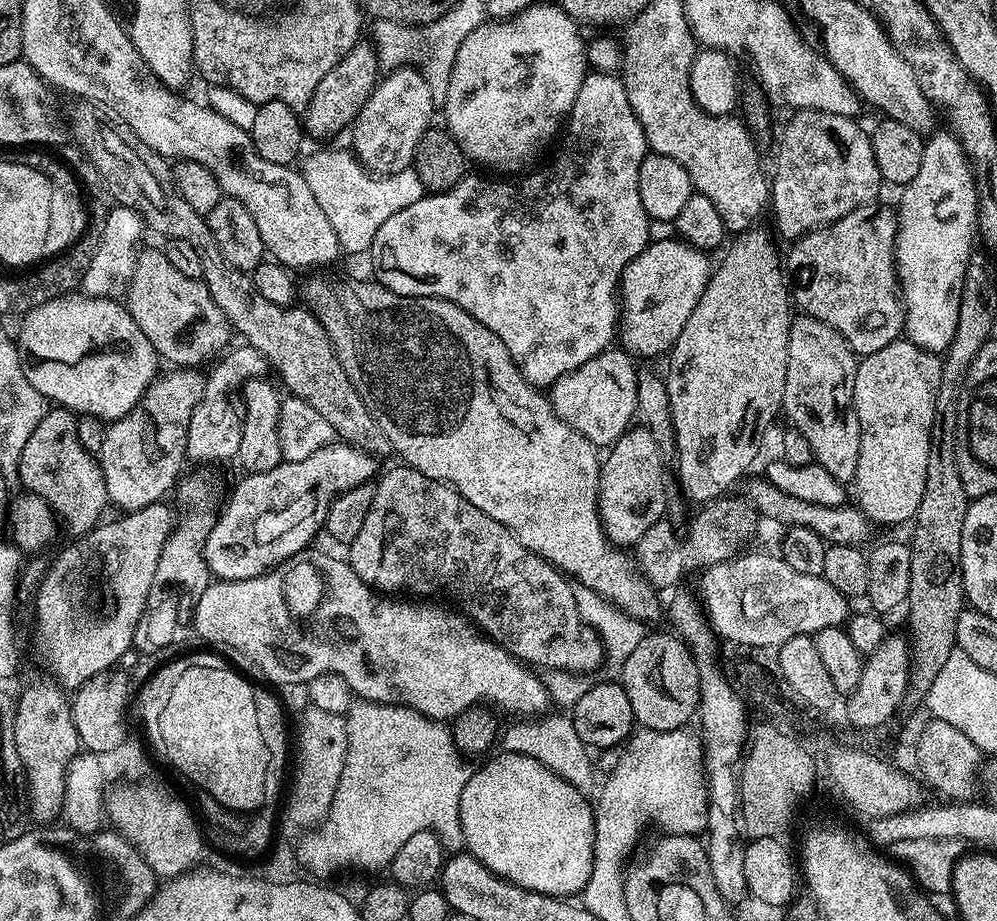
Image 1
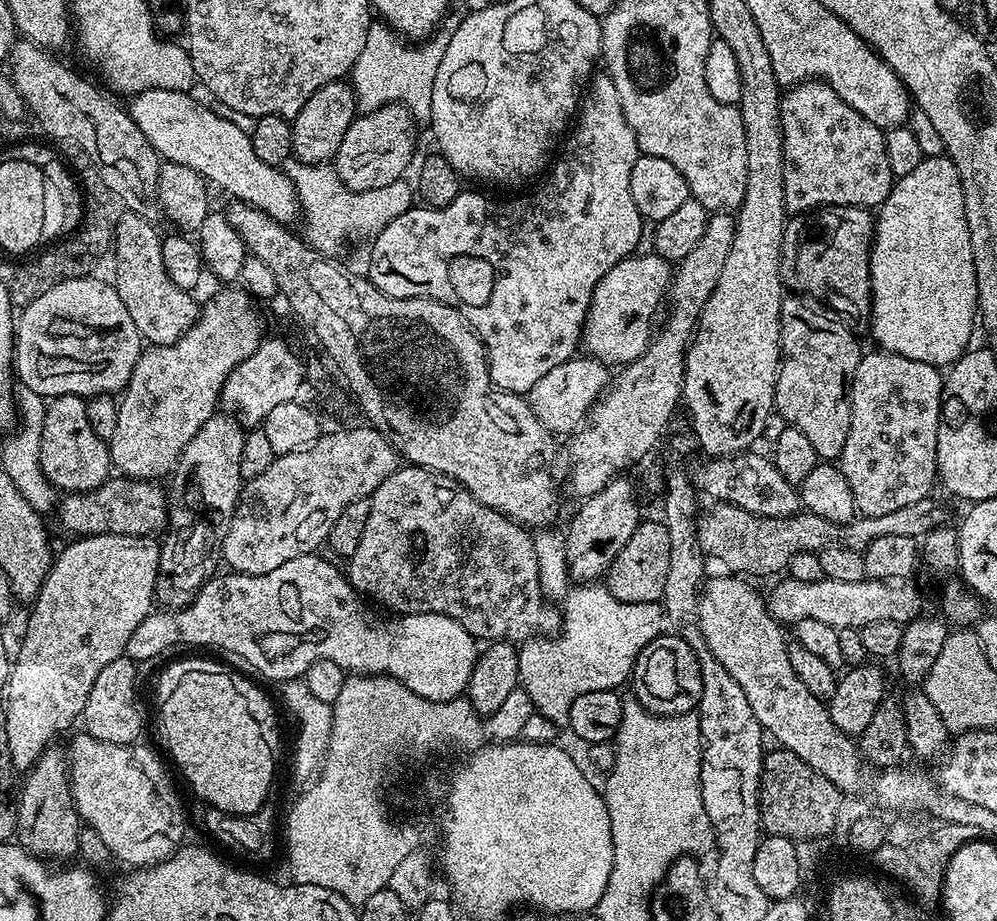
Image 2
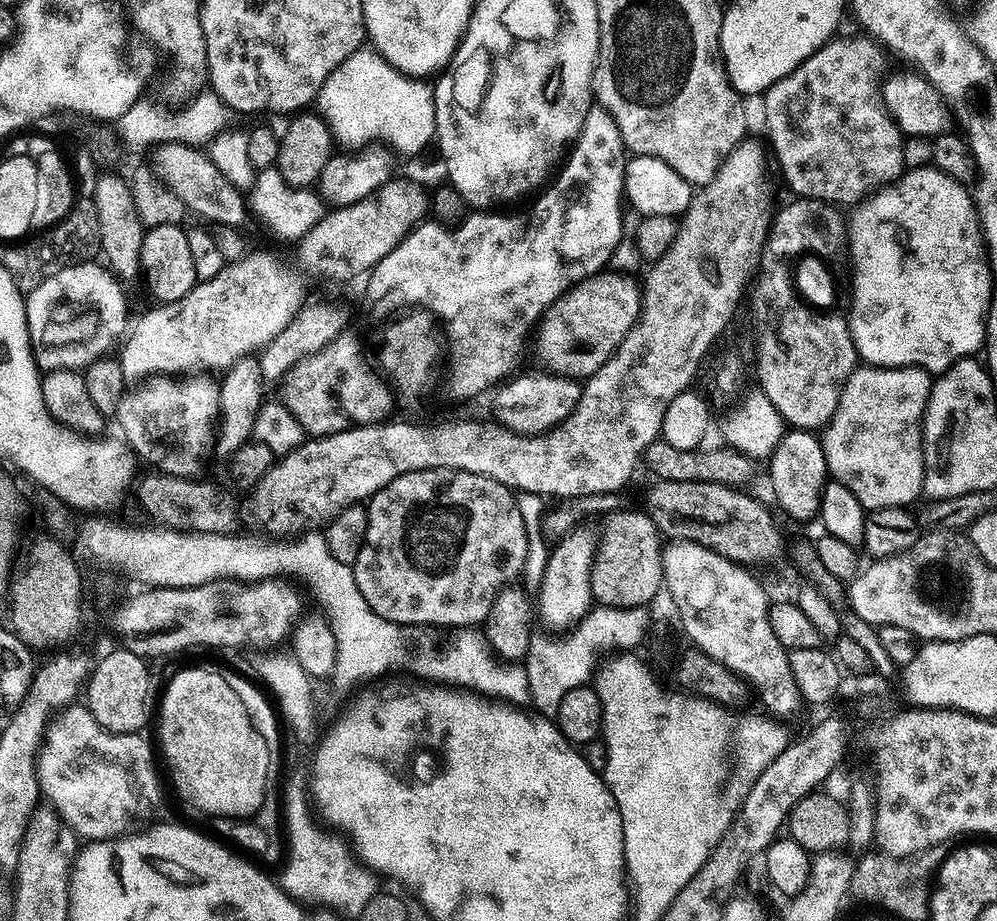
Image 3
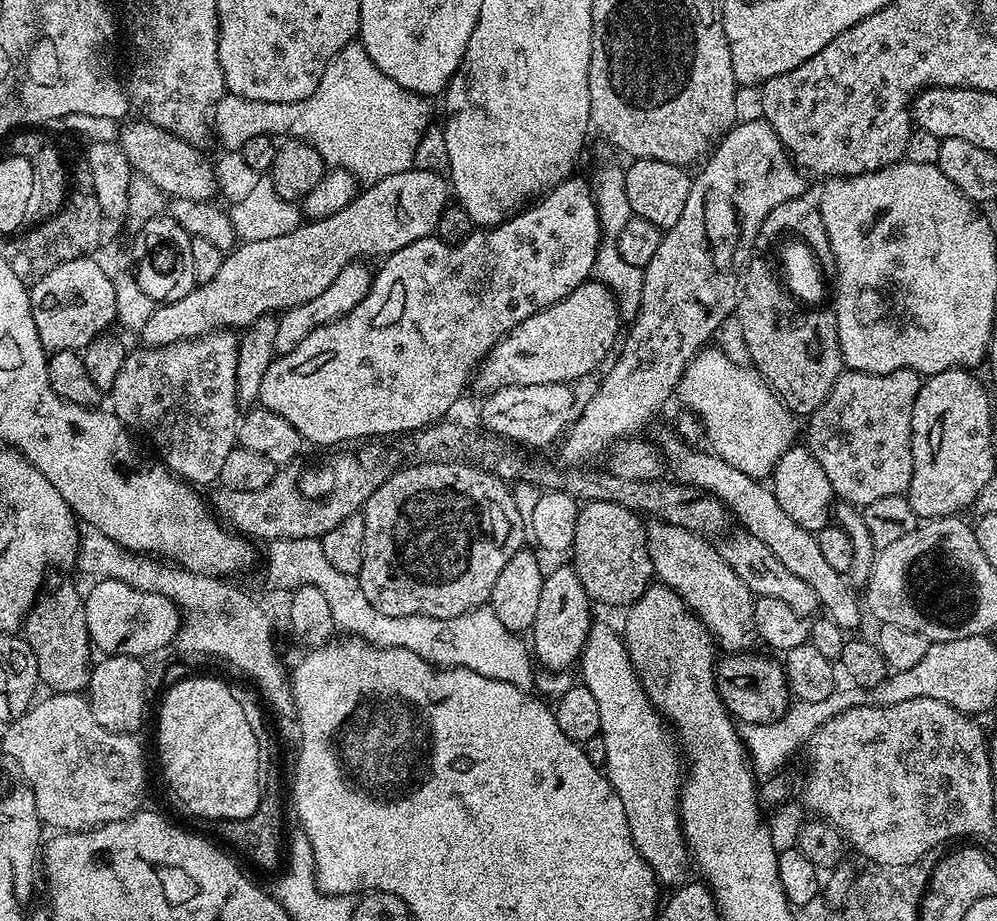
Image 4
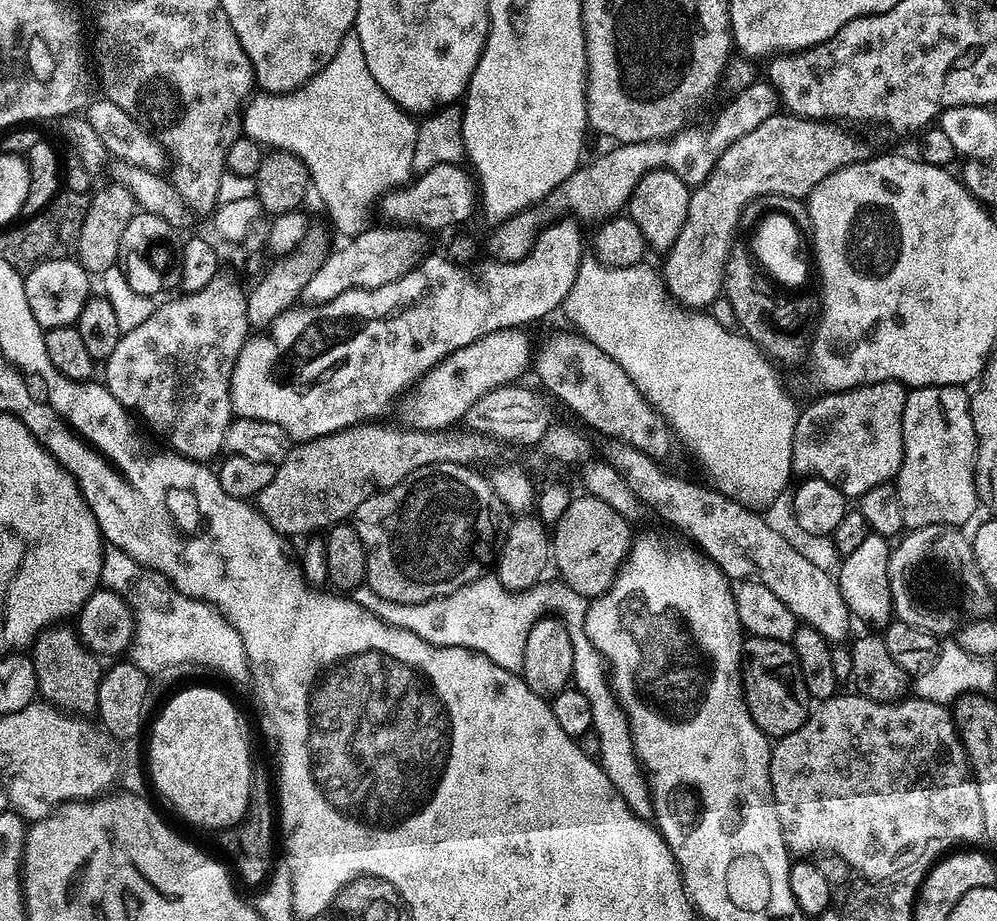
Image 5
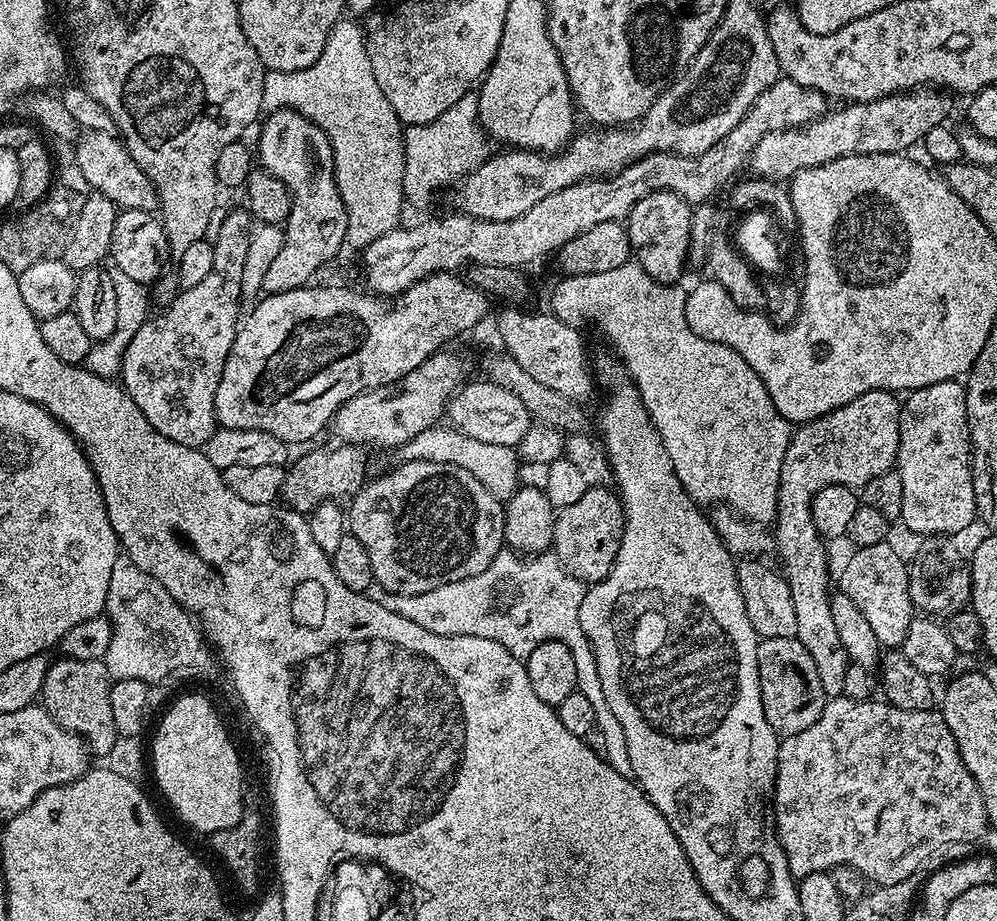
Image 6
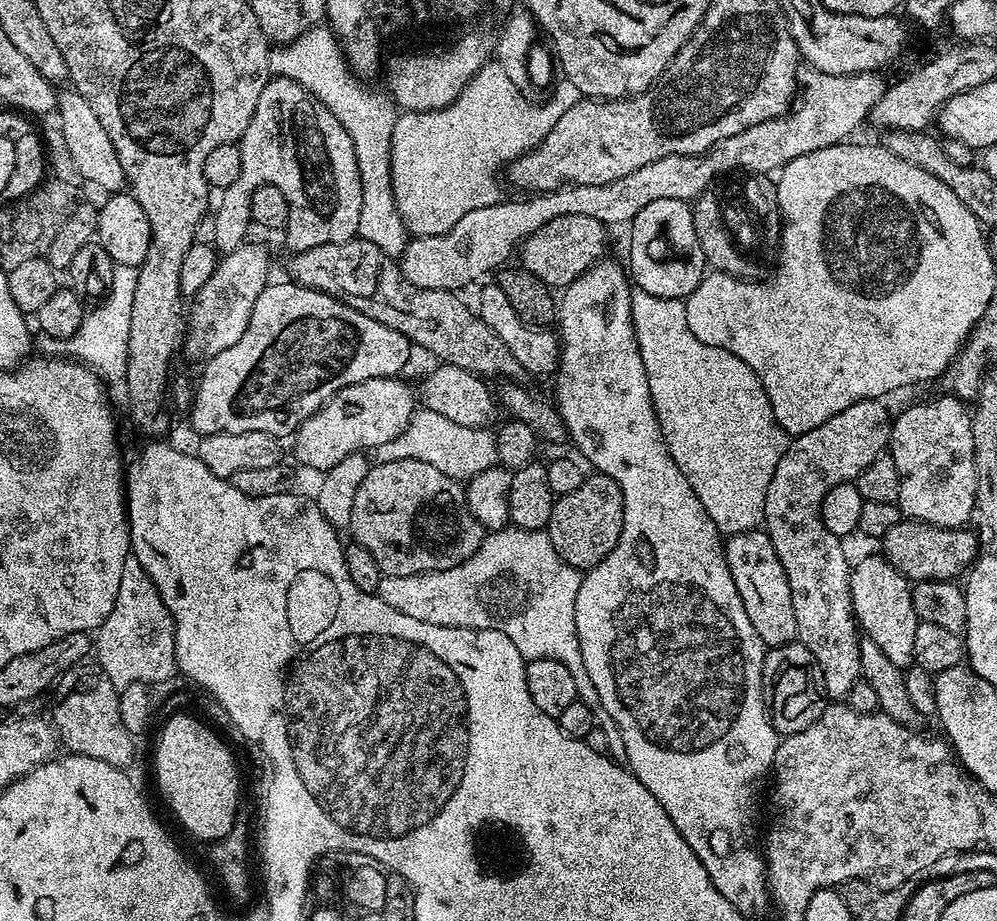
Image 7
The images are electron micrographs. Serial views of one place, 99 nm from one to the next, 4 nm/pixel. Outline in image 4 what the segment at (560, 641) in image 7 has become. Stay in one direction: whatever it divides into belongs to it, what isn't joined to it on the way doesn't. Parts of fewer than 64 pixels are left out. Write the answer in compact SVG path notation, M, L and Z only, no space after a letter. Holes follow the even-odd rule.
M290 538L273 540L268 548L268 580L276 588L293 590L303 584L316 586L326 598L335 627L341 633L359 636L379 648L405 648L418 654L427 664L449 668L469 668L491 680L510 682L527 689L528 675L534 669L530 648L517 633L506 630L491 606L475 608L454 618L429 616L391 616L381 614L370 606L357 577L342 574L330 566L317 538ZM593 630L588 634L584 650L580 654L578 669L584 677L582 683L594 694L598 701L598 722L602 742L606 742L606 762L604 768L612 789L622 798L622 810L626 814L626 822L630 826L632 844L638 850L647 864L652 868L657 881L661 885L675 885L681 879L684 867L689 867L690 853L684 842L680 829L680 813L678 811L678 793L682 783L682 756L666 727L666 721L650 702L644 693L644 687L636 677L628 651L624 649L623 639L616 636L599 636L599 631Z

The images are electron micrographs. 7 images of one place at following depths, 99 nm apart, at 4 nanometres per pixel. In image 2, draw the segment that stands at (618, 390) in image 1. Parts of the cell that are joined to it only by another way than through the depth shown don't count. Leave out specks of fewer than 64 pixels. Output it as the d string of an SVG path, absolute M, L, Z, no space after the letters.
M580 354L562 362L562 366L554 366L554 370L534 382L534 386L526 393L526 399L542 426L546 426L549 432L571 434L587 421L588 411L604 395L609 383L609 365L603 364L601 360L593 360L587 354Z

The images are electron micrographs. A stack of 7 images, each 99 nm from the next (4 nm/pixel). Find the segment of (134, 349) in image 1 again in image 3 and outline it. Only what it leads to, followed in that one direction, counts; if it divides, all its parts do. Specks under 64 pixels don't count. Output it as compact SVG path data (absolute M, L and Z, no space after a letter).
M89 262L87 264L75 264L74 266L66 266L66 270L58 270L58 274L54 274L50 278L46 278L46 282L42 282L42 286L38 286L26 296L26 318L28 319L29 340L32 343L32 356L36 360L36 366L41 373L58 372L64 368L71 370L83 370L88 368L96 360L105 359L109 355L108 352L117 347L123 341L126 333L130 328L130 316L128 320L128 304L124 301L124 292L121 281L103 263Z

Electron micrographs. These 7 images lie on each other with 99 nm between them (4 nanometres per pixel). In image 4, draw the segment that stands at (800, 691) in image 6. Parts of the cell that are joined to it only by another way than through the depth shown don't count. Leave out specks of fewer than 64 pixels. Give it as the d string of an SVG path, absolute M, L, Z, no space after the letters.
M745 650L721 655L714 665L718 694L740 724L769 724L786 714L790 693L784 665L779 659L768 656L759 656L756 650Z

